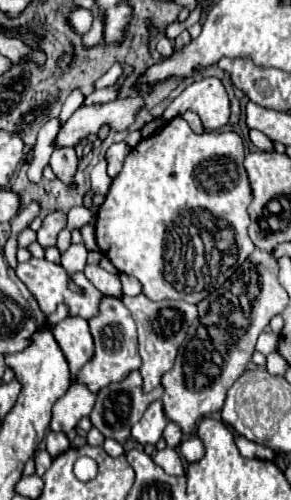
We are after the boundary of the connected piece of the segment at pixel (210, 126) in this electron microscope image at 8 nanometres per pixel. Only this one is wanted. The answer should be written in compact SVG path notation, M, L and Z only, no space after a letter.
M217 77L195 79L187 89L165 109L163 119L171 121L185 111L199 115L205 131L215 131L229 121L229 97Z

